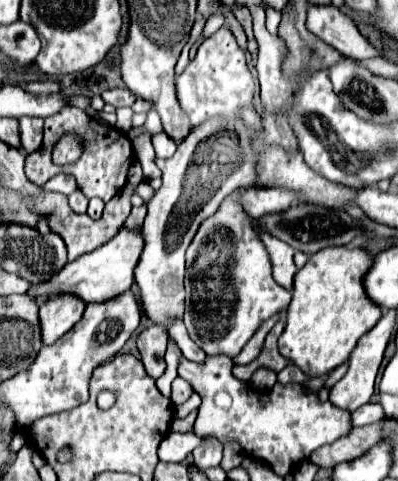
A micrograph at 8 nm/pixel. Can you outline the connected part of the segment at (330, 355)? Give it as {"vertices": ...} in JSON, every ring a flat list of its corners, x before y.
{"vertices":[[325,248,313,254,295,274,293,300,287,308,287,324,279,338,279,352,307,376,329,374,349,360,359,338,381,318,381,308,363,290,363,276,373,258,361,248]]}

